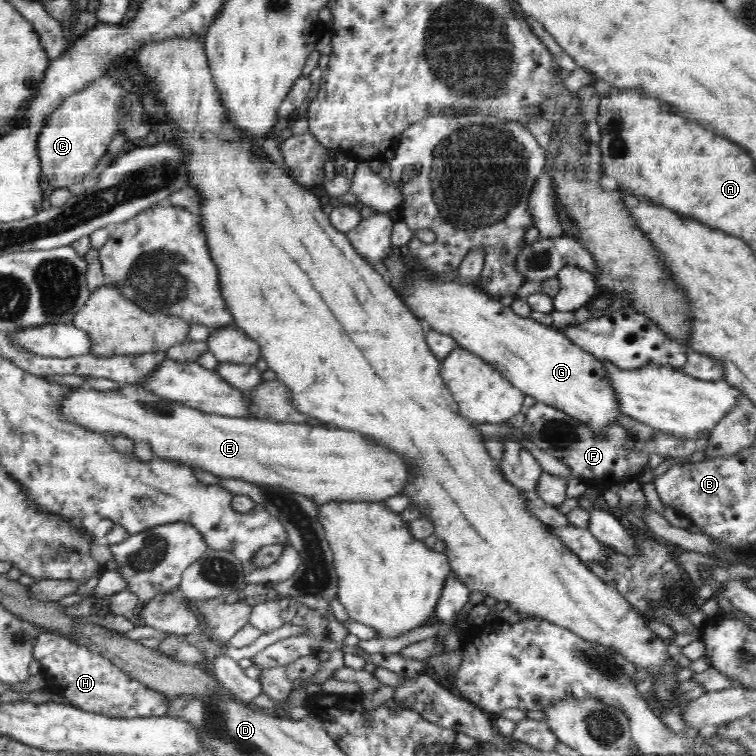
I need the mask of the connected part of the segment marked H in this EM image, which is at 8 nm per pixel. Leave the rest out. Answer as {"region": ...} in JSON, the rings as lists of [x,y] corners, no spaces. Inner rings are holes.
{"region":[[[42,632],[34,643],[33,660],[42,665],[41,675],[47,680],[48,688],[66,696],[69,704],[86,712],[130,719],[166,715],[167,697],[126,675],[108,658],[92,652],[83,644],[60,638],[56,633]]]}

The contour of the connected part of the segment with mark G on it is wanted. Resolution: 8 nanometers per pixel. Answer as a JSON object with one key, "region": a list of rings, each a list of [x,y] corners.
{"region":[[[408,270],[404,278],[404,302],[411,314],[427,327],[442,334],[450,335],[463,349],[481,356],[488,364],[502,373],[518,390],[542,401],[556,409],[560,409],[572,418],[588,423],[594,433],[607,428],[610,423],[618,423],[621,412],[615,398],[615,391],[607,379],[606,370],[601,361],[574,344],[566,335],[554,327],[539,324],[532,318],[519,316],[512,308],[504,306],[500,300],[490,298],[487,292],[476,290],[474,286],[460,284],[458,280],[450,282],[434,282],[436,278],[426,270]]]}

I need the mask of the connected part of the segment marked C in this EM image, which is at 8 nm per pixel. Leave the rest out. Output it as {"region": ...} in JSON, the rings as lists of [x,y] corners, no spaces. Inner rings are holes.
{"region":[[[103,75],[80,92],[68,96],[62,105],[49,117],[38,136],[38,157],[41,171],[50,186],[66,188],[81,183],[89,173],[100,169],[100,161],[107,155],[114,135],[122,134],[128,140],[146,138],[150,134],[150,124],[142,124],[143,108],[135,105],[130,116],[120,116],[122,106],[117,100],[126,96],[124,88],[112,76]]]}

